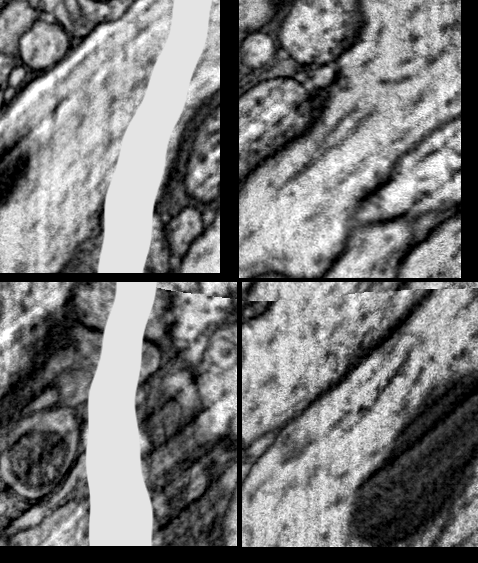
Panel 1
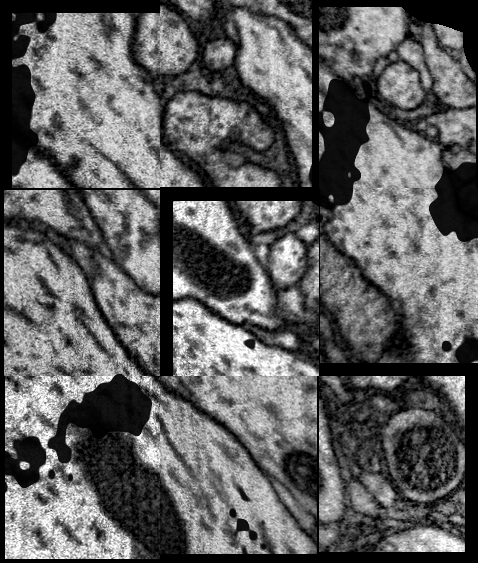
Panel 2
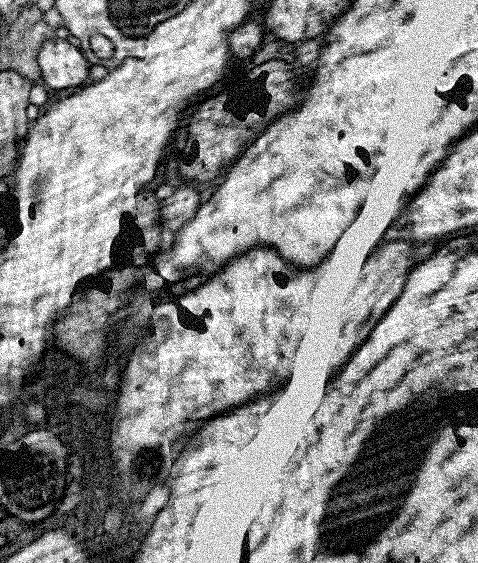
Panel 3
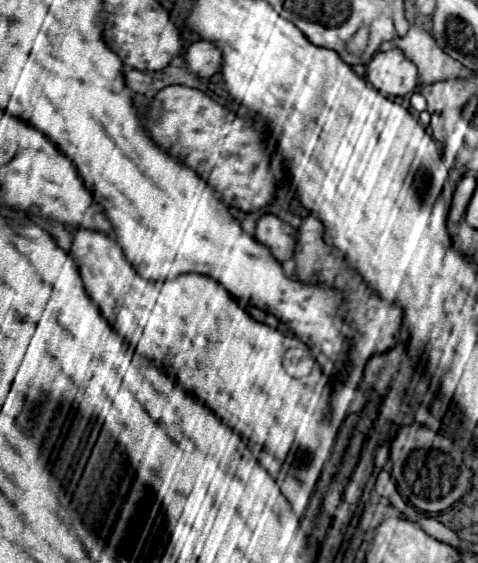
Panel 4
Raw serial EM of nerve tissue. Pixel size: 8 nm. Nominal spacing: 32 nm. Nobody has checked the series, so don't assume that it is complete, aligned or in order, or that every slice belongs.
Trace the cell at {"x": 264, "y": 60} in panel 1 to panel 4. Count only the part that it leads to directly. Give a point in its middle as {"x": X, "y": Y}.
{"x": 202, "y": 58}

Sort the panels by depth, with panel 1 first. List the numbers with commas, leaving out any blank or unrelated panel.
1, 4, 3, 2

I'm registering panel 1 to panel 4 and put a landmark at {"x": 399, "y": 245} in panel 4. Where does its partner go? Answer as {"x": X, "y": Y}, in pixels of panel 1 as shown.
{"x": 26, "y": 238}

